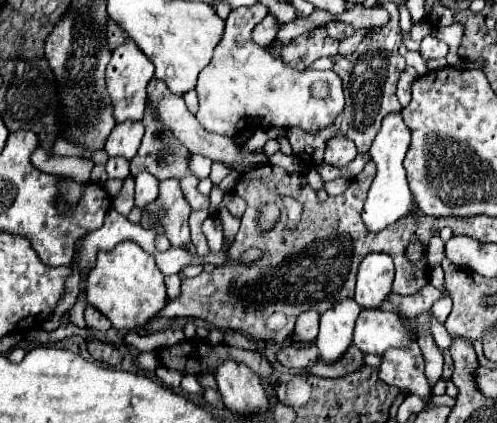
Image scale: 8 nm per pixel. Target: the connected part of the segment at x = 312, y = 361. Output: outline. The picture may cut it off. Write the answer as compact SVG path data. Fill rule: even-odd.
M284 347L278 351L276 359L290 367L290 369L306 369L306 367L312 367L318 363L320 355L318 355L318 349L316 347L306 347L306 349L294 349L294 347Z

